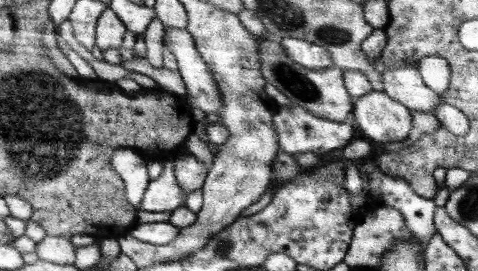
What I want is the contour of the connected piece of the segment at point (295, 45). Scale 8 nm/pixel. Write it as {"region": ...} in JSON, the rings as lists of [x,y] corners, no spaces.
{"region":[[[284,38],[280,42],[284,53],[306,68],[322,70],[335,66],[329,52],[319,45],[298,38]]]}

